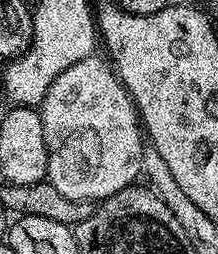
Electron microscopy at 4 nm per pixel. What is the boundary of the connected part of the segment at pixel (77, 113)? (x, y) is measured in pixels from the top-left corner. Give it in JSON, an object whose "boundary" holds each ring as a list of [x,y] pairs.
{"boundary":[[[96,55],[90,56],[83,61],[76,62],[75,65],[69,66],[68,69],[60,73],[60,76],[56,77],[56,80],[50,83],[48,93],[42,99],[38,111],[41,117],[41,124],[44,125],[45,147],[48,149],[47,182],[59,190],[64,197],[68,197],[69,200],[92,200],[95,203],[103,199],[109,199],[116,192],[119,192],[120,189],[131,186],[137,180],[135,179],[136,177],[139,178],[141,174],[142,151],[146,144],[141,120],[138,117],[138,112],[126,87],[123,86],[121,79],[118,78],[117,72],[111,67],[111,64],[107,60],[103,59],[102,61],[98,58],[99,56]]]}

